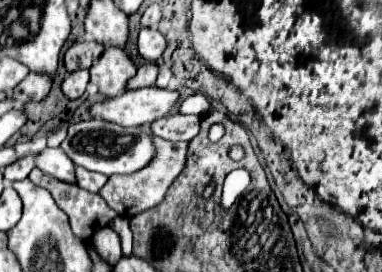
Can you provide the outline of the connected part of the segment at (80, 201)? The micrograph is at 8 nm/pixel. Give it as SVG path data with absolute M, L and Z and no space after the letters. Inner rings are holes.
M40 169L30 171L30 181L50 191L54 201L68 215L72 233L82 241L90 241L96 231L108 227L108 223L116 217L116 211L112 211L98 193L90 193L78 185L52 179Z

